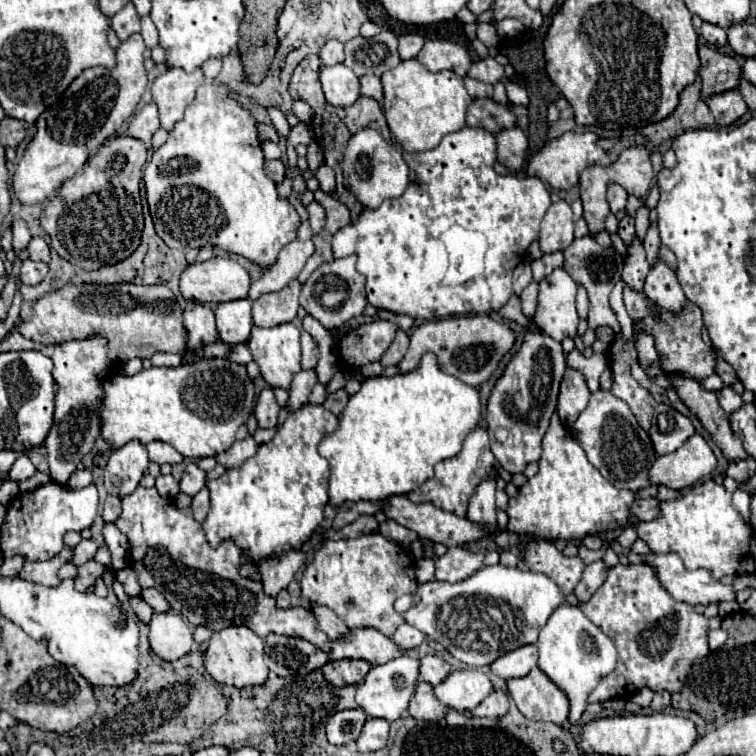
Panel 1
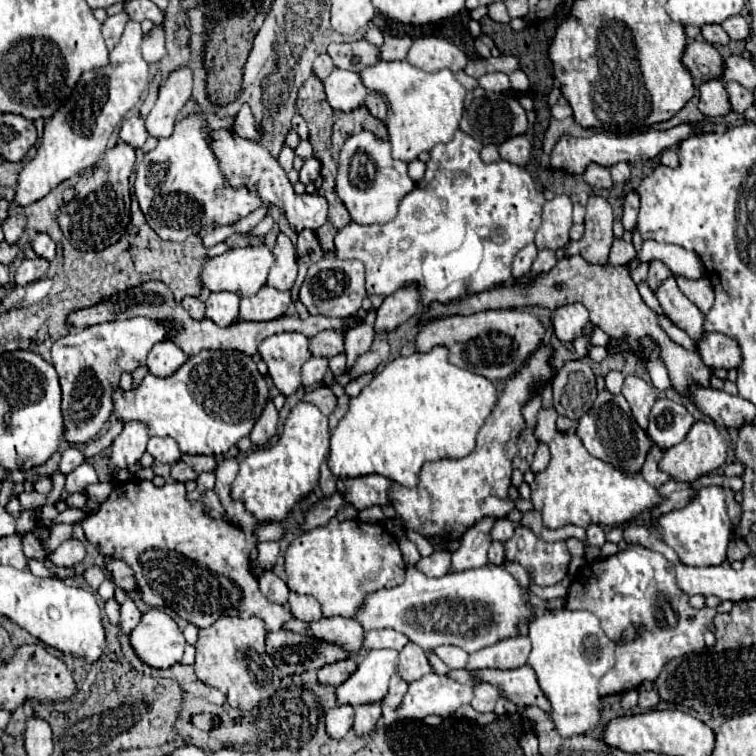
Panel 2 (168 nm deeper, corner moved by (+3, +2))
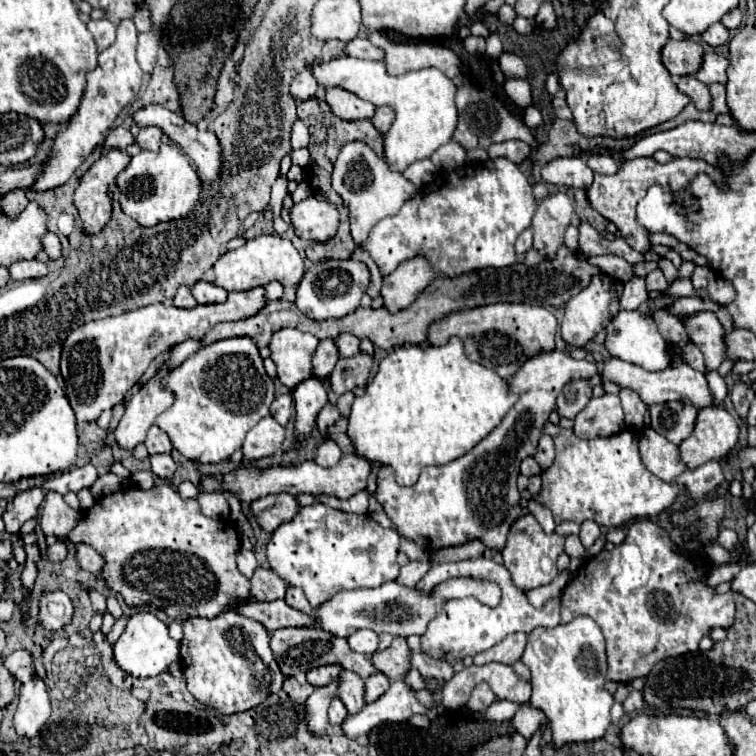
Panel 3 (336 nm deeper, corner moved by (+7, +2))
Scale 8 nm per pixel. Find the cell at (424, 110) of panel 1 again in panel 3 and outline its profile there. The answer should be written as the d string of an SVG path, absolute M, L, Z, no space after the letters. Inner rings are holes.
M348 55L336 57L336 61L314 59L310 67L322 89L336 85L348 89L360 99L366 99L374 105L390 105L396 111L396 121L384 139L384 159L388 161L390 169L404 173L408 165L428 159L438 147L452 139L452 133L458 125L458 111L454 105L456 85L438 69L418 69L392 77L386 73L386 65L382 61L364 61Z

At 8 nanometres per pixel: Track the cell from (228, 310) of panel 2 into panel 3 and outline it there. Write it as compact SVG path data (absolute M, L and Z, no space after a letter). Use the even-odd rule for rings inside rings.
M198 281L198 283L192 287L192 295L194 295L194 299L196 299L200 305L210 305L210 303L224 303L228 291L222 289L222 287L218 287L218 285L214 285L214 283Z

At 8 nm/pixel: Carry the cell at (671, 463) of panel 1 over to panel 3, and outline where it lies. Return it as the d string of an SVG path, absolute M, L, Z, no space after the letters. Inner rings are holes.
M704 407L698 415L696 429L680 443L682 461L694 469L710 459L722 459L738 443L738 435L740 427L724 407Z

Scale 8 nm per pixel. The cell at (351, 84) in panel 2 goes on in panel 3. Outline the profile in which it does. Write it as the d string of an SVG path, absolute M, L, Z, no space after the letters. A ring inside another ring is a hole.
M332 87L326 91L326 103L330 105L332 113L344 121L358 121L358 119L372 119L376 105L356 97L350 91L340 87Z

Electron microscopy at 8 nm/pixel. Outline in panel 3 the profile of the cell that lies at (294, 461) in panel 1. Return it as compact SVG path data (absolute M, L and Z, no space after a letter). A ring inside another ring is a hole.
M316 375L300 381L300 385L292 389L290 395L296 405L296 433L298 435L310 435L316 415L328 403L328 391L330 391L330 385L326 385Z

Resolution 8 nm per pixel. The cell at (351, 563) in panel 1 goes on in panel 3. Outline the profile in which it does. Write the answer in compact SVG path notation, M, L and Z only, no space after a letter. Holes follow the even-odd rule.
M324 503L300 507L292 521L278 525L266 545L270 569L286 581L300 587L312 607L332 599L342 589L380 587L398 577L396 563L400 535L394 529L380 527L370 515L356 515L332 509Z

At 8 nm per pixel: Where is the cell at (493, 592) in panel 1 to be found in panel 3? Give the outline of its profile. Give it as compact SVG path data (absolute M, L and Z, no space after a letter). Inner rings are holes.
M456 577L440 583L434 587L430 595L420 595L412 587L402 587L394 581L388 581L376 589L354 589L354 591L340 591L332 599L324 601L324 605L314 609L316 625L336 637L350 637L358 629L372 629L376 633L390 633L390 635L422 635L430 619L434 619L444 601L458 599L458 597L476 597L478 601L496 607L500 603L500 587L490 581L478 581L468 577Z

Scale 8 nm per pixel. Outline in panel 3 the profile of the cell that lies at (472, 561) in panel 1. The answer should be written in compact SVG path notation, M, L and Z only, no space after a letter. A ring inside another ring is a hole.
M408 561L404 567L400 567L400 573L396 577L396 583L398 585L404 585L404 587L414 587L422 577L424 573L432 567L432 563L420 563L420 561Z

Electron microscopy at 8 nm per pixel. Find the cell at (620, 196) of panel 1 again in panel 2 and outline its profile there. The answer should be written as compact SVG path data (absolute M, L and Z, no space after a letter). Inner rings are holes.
M590 165L590 167L584 171L582 179L584 179L586 183L590 183L592 187L596 187L596 189L612 189L612 185L614 185L610 171L608 171L606 167L600 167L600 165Z

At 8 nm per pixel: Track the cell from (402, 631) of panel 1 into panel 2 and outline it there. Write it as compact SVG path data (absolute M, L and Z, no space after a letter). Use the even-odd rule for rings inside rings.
M372 629L366 633L364 639L364 649L396 649L400 651L408 643L408 637L404 633L396 633L394 629Z

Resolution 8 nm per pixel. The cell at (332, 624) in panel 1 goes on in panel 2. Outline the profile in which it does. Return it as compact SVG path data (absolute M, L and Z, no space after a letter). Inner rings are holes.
M290 591L290 611L294 613L296 619L302 619L302 621L320 621L322 615L322 609L320 609L320 603L310 597L310 595L300 595L300 593L294 593Z

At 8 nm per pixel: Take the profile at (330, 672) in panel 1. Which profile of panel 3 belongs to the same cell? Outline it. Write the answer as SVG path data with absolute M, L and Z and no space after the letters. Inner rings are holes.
M324 665L324 667L316 667L316 669L308 671L306 679L314 687L320 687L320 685L328 685L328 683L336 681L338 675L340 675L340 671L342 671L340 665Z

